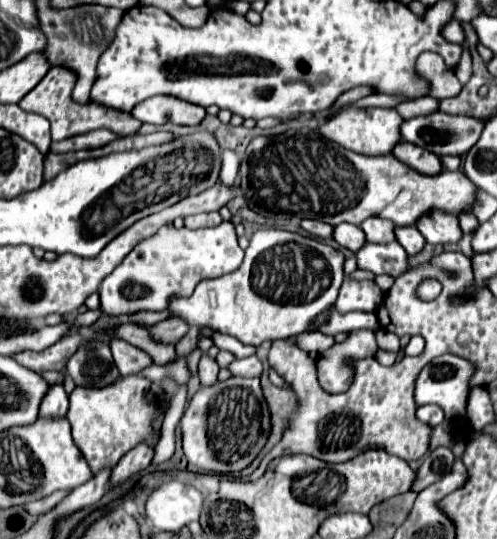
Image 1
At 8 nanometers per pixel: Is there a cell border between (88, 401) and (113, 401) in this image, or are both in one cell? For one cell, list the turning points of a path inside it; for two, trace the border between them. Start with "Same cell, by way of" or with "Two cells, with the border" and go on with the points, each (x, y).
Same cell, by way of (101, 406)

